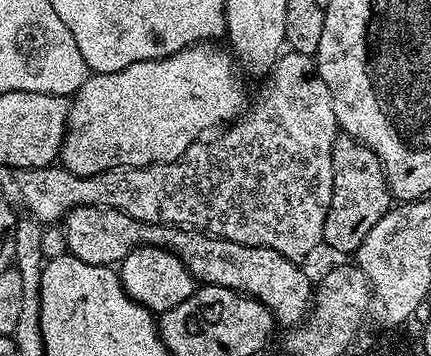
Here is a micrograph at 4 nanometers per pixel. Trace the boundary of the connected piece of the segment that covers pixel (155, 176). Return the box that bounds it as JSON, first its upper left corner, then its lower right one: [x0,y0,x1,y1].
[16,50,338,261]

